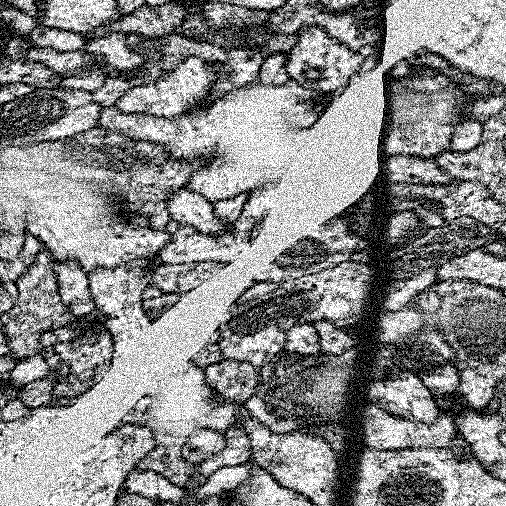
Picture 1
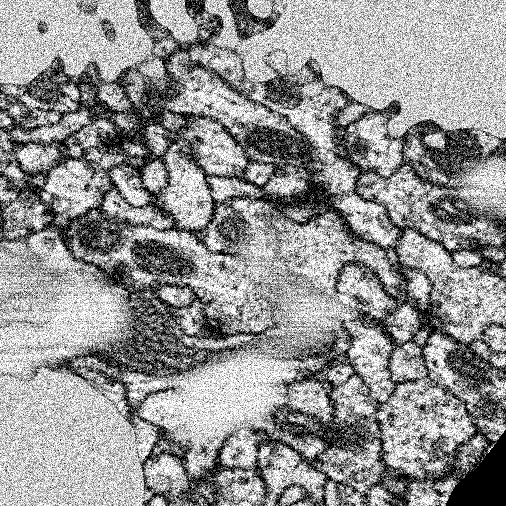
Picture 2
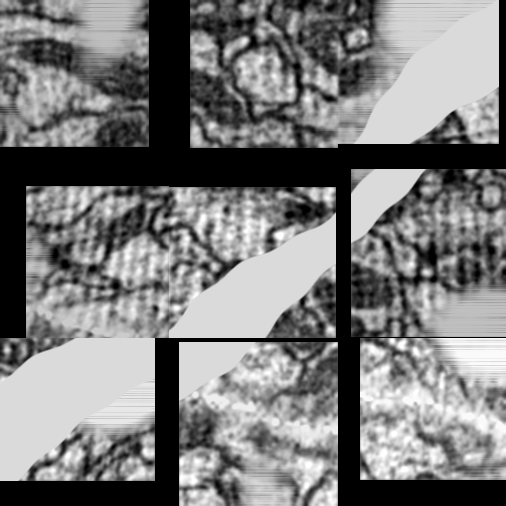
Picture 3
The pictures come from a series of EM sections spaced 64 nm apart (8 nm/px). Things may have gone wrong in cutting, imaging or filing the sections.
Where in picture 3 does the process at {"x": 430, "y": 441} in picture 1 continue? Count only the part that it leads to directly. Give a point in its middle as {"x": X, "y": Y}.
{"x": 189, "y": 467}

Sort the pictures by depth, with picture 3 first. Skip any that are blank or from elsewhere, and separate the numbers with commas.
3, 2, 1

